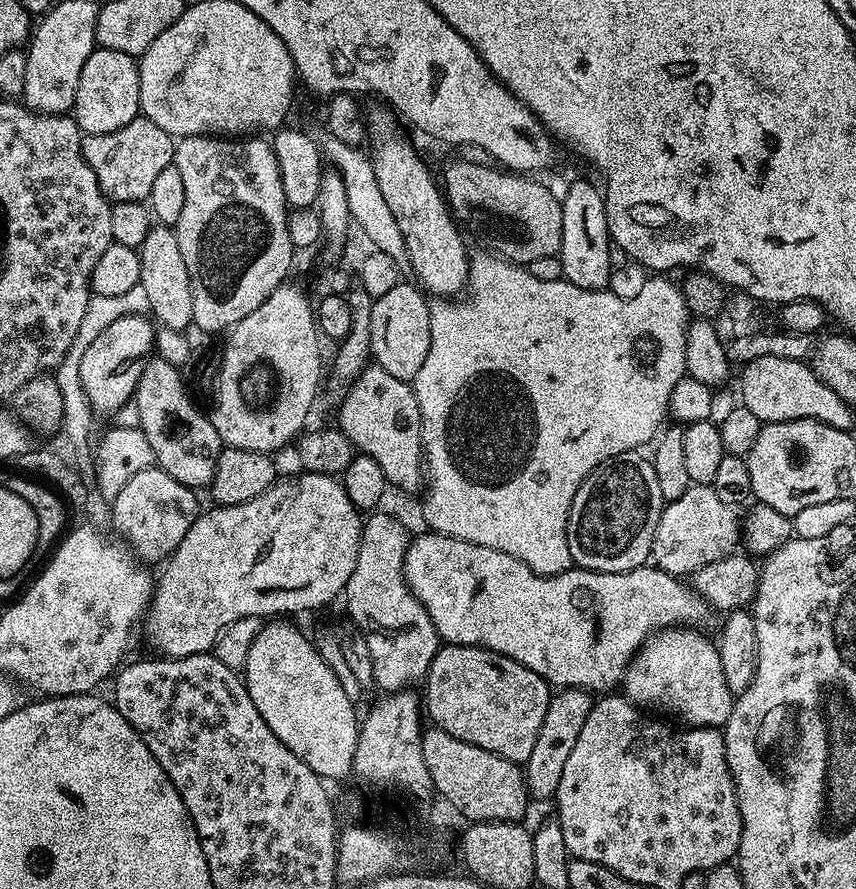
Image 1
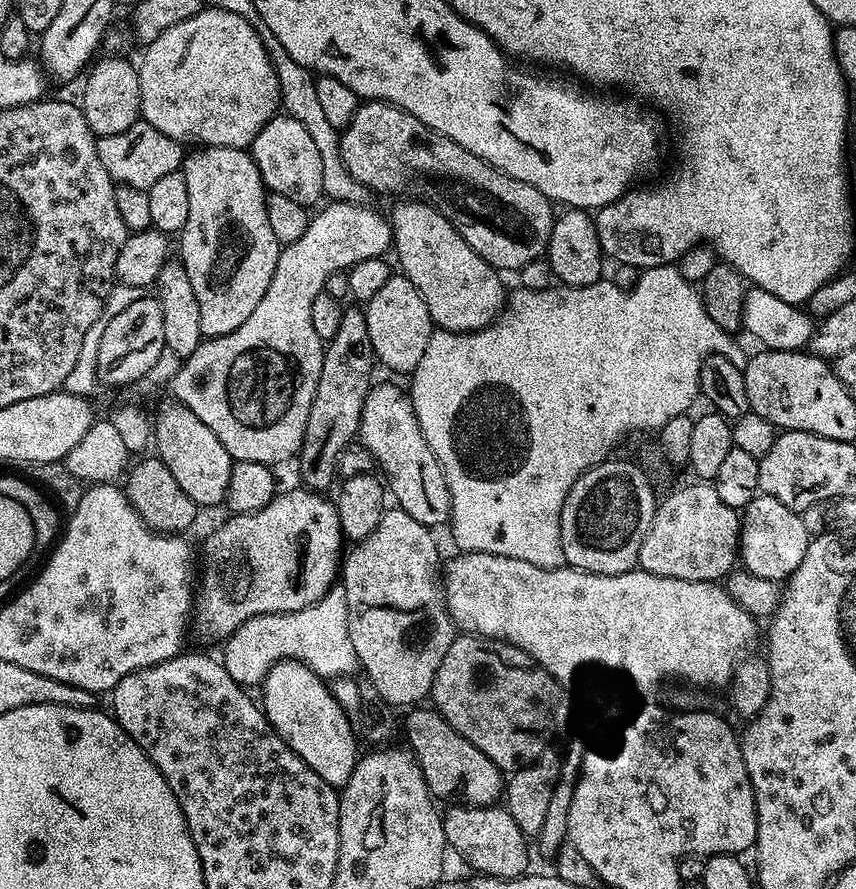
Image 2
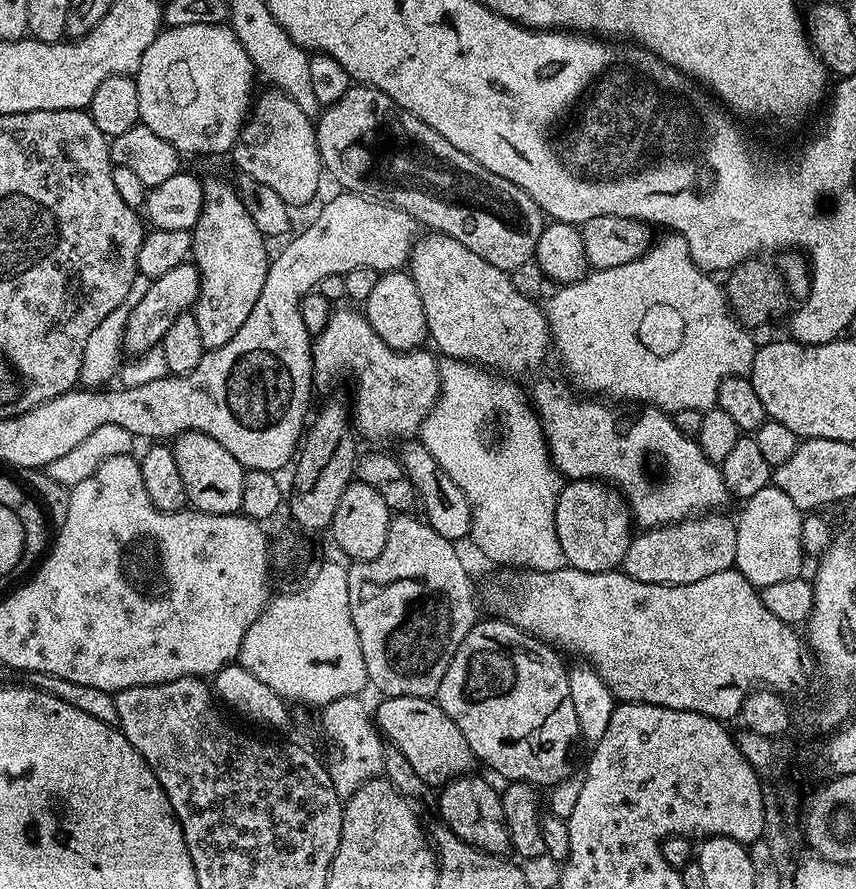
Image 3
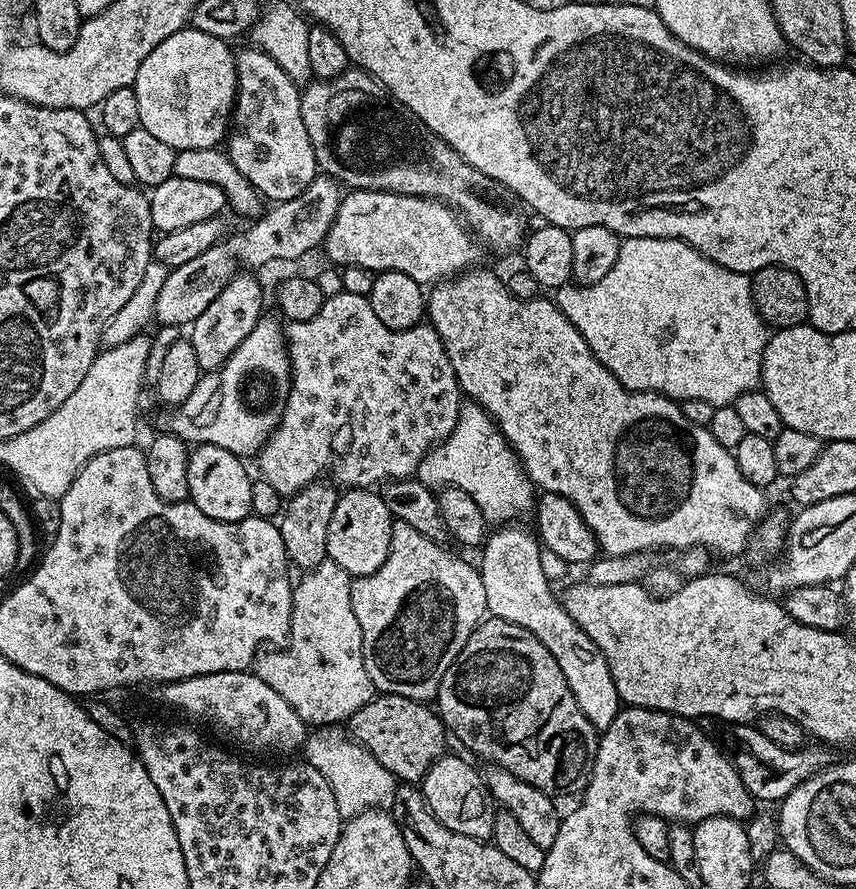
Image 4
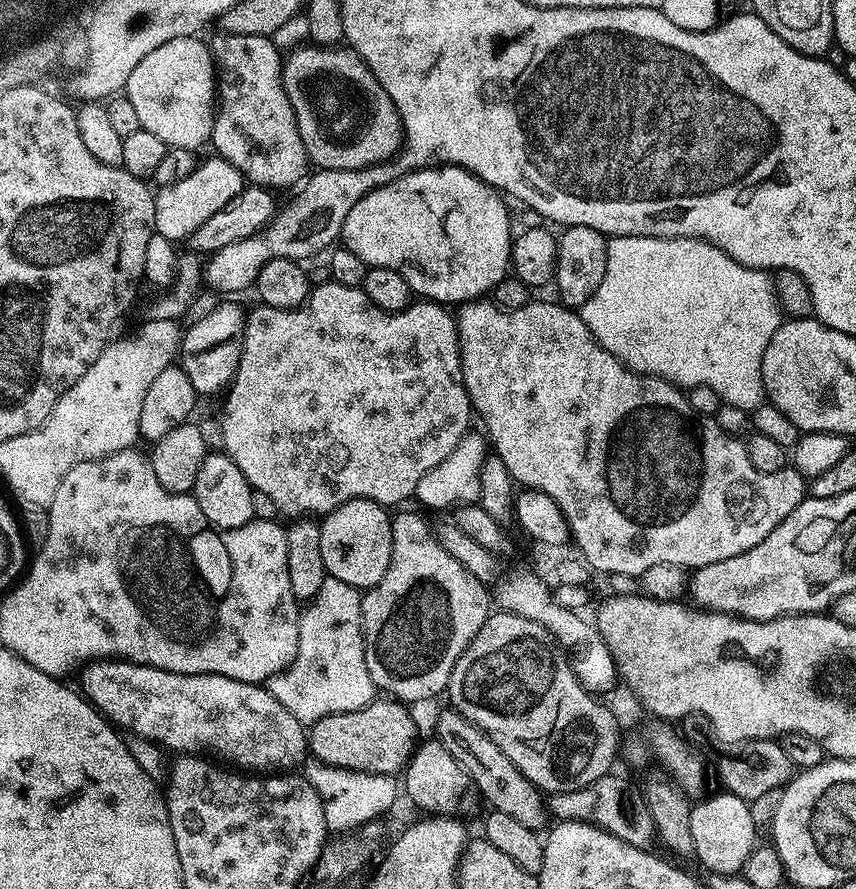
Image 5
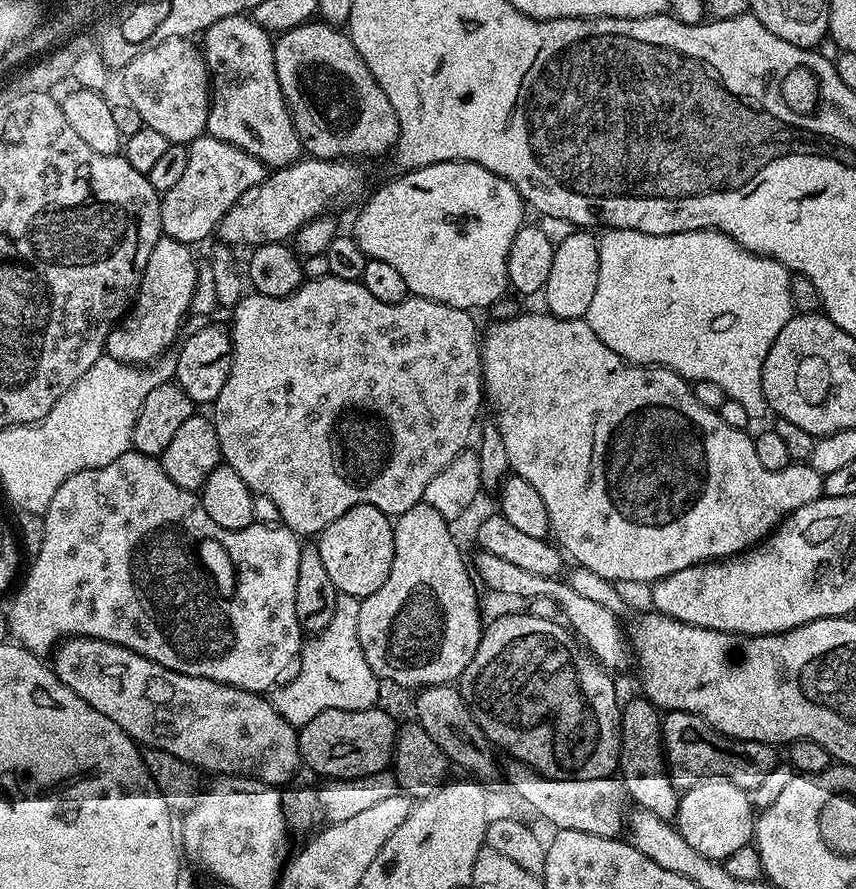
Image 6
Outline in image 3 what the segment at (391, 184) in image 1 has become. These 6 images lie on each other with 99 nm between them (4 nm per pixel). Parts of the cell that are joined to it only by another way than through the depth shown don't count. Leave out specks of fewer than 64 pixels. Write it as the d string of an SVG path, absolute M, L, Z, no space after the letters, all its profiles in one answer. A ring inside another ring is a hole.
M435 230L421 235L412 245L410 257L410 275L418 286L418 298L422 298L422 310L426 310L426 326L431 343L436 343L449 360L467 360L470 364L479 364L497 374L508 378L520 378L523 372L536 368L553 347L552 332L548 329L545 309L537 301L522 298L514 290L512 277L507 272L490 266L486 258L478 258L474 250L466 250L462 242L445 232Z

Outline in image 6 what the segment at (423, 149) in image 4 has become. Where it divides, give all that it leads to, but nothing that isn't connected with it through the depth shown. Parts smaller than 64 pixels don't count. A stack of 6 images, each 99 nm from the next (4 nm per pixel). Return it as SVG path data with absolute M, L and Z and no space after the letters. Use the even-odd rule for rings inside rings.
M309 22L299 24L289 32L279 33L274 40L274 66L278 74L278 86L292 115L301 149L309 157L355 161L356 156L380 156L387 148L388 151L395 149L396 141L400 138L398 114L394 114L390 98L386 98L378 82L374 82L370 66L362 62L362 54L358 54L347 31L323 22Z

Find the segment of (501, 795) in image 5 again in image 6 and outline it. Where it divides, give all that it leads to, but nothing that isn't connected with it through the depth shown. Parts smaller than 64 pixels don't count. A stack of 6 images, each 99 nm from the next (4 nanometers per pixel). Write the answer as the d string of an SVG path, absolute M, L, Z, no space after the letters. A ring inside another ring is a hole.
M435 684L429 688L419 689L415 696L415 719L422 726L422 730L426 730L430 738L434 738L434 742L455 767L457 764L460 768L469 768L473 772L469 773L480 782L488 782L492 775L497 775L498 760L497 757L492 757L493 745L470 714L466 702L460 696L459 687L452 684Z

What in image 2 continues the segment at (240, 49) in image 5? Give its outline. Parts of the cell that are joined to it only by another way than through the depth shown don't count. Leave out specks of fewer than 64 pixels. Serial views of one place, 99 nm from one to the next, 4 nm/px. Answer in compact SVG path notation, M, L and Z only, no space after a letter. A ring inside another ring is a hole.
M286 114L273 116L270 122L266 122L266 126L262 126L258 138L254 138L250 151L269 193L277 192L305 206L321 203L324 196L322 158L302 122Z

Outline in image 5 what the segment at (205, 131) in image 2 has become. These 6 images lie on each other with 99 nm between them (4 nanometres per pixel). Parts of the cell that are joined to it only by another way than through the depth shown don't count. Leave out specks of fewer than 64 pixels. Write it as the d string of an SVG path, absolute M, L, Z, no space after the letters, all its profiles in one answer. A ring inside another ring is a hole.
M187 36L186 38L174 38L170 42L162 42L158 50L153 50L151 54L146 54L146 58L136 60L133 68L126 72L126 94L130 98L130 103L134 105L134 110L138 114L138 122L141 128L145 128L150 134L157 138L162 138L162 142L171 148L188 148L199 150L203 144L207 145L212 139L212 124L216 120L216 110L218 107L218 81L216 79L216 62L212 59L212 50L207 43L204 44L196 36Z

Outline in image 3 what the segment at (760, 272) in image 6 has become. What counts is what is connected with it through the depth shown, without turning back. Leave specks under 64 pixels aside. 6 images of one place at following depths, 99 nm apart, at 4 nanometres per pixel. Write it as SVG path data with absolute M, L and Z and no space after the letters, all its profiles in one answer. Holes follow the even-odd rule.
M675 234L665 236L668 236L665 240L657 239L648 251L622 266L597 268L589 271L588 275L578 282L557 287L555 294L546 302L548 329L552 332L555 355L556 352L560 355L560 360L564 363L565 370L572 375L573 381L571 380L571 383L581 393L600 394L596 392L605 392L608 395L605 397L611 398L616 402L636 402L632 400L641 400L639 402L641 405L660 408L663 412L669 414L678 410L698 410L706 413L716 407L718 386L727 376L748 376L751 373L758 344L757 341L752 341L753 333L748 328L743 327L737 317L733 315L721 281L715 275L704 272L692 261L690 250L683 238Z

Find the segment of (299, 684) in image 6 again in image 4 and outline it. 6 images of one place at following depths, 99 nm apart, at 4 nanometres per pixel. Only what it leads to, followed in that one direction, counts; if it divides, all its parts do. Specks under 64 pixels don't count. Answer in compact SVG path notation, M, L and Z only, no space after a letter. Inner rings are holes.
M330 559L307 569L301 576L304 577L295 581L292 590L292 625L286 646L279 650L261 651L253 661L252 671L266 682L266 686L270 686L270 690L278 690L278 694L290 702L294 714L298 714L305 725L339 725L351 721L352 715L372 701L374 695L372 679L370 674L366 674L362 626L358 626L358 618L350 602L353 577L348 576L338 562Z

